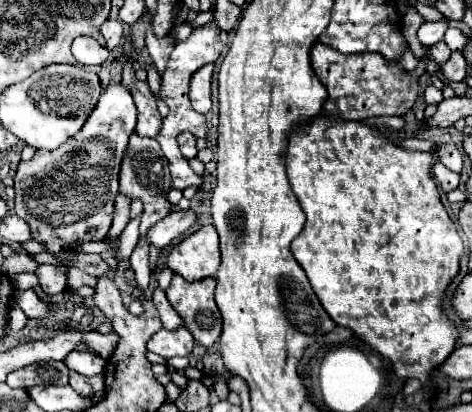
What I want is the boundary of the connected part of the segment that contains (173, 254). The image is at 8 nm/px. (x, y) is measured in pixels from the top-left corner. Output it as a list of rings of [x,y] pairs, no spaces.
[[[203,225],[175,245],[167,255],[169,269],[187,281],[213,277],[219,269],[219,263],[219,237],[213,225]]]

